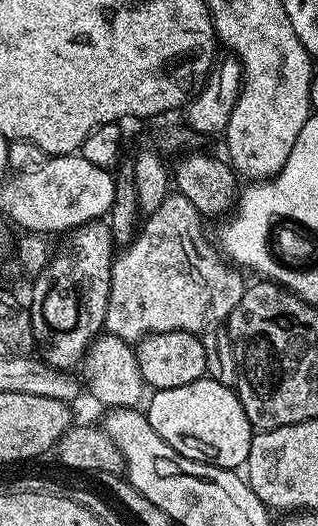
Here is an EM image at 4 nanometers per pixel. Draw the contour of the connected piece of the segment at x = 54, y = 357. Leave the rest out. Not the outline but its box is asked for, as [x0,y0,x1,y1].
[27,220,115,371]

